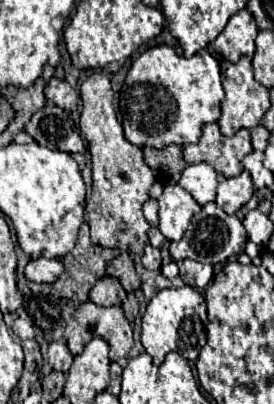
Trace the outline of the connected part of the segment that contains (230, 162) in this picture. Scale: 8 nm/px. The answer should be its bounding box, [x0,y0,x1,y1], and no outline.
[183,124,251,178]

